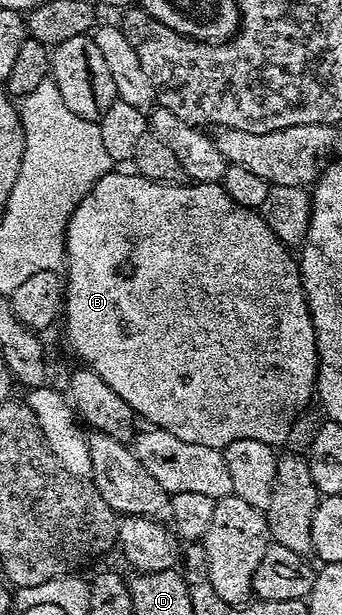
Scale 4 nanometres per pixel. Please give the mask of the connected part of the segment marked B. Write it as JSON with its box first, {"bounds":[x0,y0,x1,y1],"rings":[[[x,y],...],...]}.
{"bounds":[62,170,320,450],"rings":[[[113,170],[107,172],[89,190],[86,198],[82,198],[82,202],[78,202],[66,230],[64,258],[66,261],[66,283],[64,286],[64,307],[62,309],[64,340],[68,343],[69,350],[80,359],[79,363],[83,367],[89,368],[94,374],[98,374],[98,378],[102,378],[102,382],[106,382],[106,386],[110,386],[110,390],[114,390],[114,394],[119,394],[141,421],[148,420],[144,422],[174,434],[174,438],[182,438],[182,442],[198,442],[198,446],[210,446],[221,450],[230,442],[238,442],[238,438],[254,438],[254,442],[266,442],[273,446],[281,446],[280,444],[287,442],[288,435],[292,432],[292,423],[299,418],[300,411],[308,404],[308,399],[313,399],[316,391],[316,369],[320,367],[320,359],[316,353],[316,331],[310,318],[310,310],[302,286],[297,257],[280,241],[278,234],[274,234],[274,230],[270,230],[270,226],[266,226],[266,222],[260,217],[259,211],[246,206],[238,206],[238,202],[234,202],[234,198],[230,198],[230,194],[226,194],[223,183],[220,182],[215,184],[197,184],[195,182],[159,184],[153,180],[147,180],[145,176],[141,176],[132,170],[129,170],[129,172]]]}

